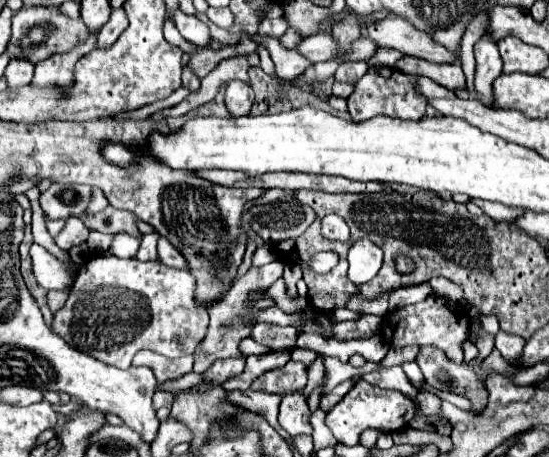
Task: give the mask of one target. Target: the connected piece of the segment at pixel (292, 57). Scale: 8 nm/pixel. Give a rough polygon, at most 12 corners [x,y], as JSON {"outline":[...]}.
{"outline":[[253,35],[267,47],[277,75],[301,77],[313,65],[301,53],[281,49],[275,38]]}

